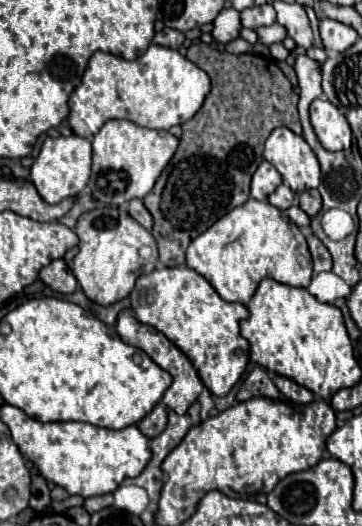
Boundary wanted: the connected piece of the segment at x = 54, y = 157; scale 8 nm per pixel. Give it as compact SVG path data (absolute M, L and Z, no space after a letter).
M73 134L73 136L59 136L47 138L41 146L39 156L31 166L31 182L35 184L39 196L49 204L59 204L65 198L77 196L89 180L91 174L91 142Z

